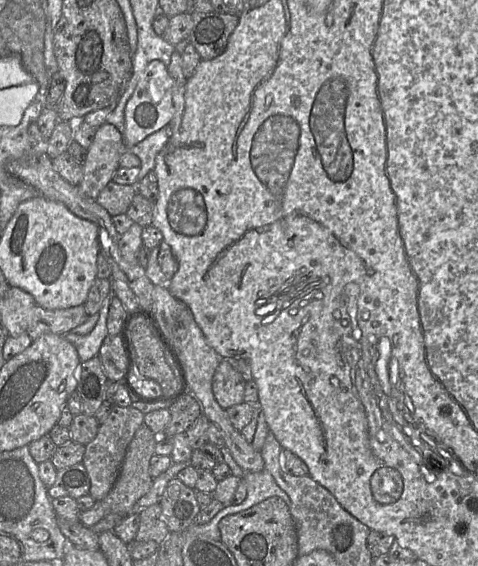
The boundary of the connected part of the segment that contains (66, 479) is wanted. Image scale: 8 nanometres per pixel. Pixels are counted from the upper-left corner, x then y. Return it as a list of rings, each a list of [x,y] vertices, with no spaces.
[[[82,463],[57,470],[56,480],[48,488],[51,499],[72,497],[75,500],[89,495],[90,478]]]

